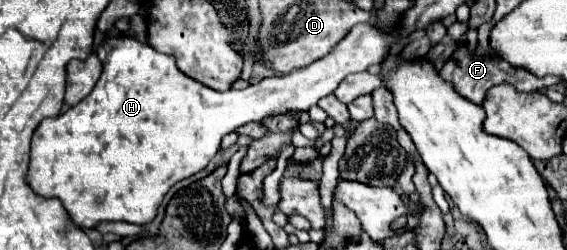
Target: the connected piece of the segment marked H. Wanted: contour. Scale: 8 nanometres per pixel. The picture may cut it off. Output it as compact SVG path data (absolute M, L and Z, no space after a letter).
M370 22L356 24L324 58L302 70L264 78L244 90L218 92L182 74L176 68L174 58L154 52L150 44L122 34L108 36L96 52L104 62L104 72L94 90L62 116L48 118L36 128L26 182L38 196L58 198L72 224L78 228L96 228L100 222L150 224L156 218L166 192L176 182L206 168L212 156L220 150L220 142L226 134L248 122L262 122L272 116L292 116L316 106L318 100L332 94L348 74L364 72L368 66L378 64L394 40L392 34L382 34L382 30Z

